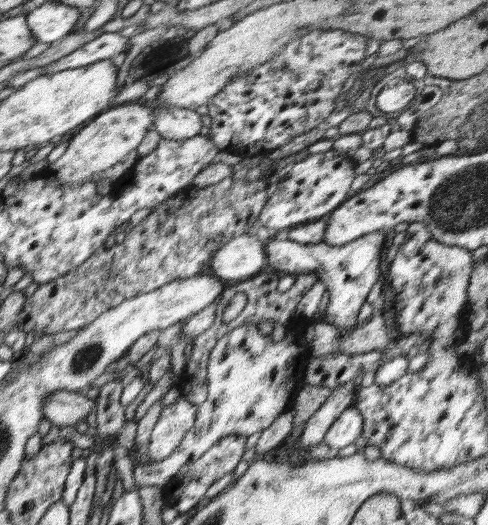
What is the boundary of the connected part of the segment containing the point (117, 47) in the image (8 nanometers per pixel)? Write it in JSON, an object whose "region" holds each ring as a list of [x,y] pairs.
{"region":[[[102,33],[80,49],[72,51],[68,56],[53,64],[48,64],[43,69],[45,74],[51,74],[51,72],[58,73],[69,69],[77,69],[77,67],[87,67],[91,63],[97,63],[97,61],[105,59],[112,60],[127,46],[128,41],[130,40],[122,37],[120,33]]]}

